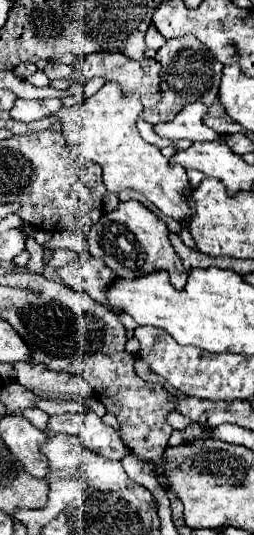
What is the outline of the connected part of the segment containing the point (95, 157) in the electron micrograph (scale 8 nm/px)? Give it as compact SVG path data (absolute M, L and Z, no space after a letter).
M104 84L94 96L78 104L76 110L82 118L78 146L82 146L88 160L104 170L102 180L108 192L118 194L122 190L136 190L162 214L174 218L180 226L186 226L186 220L194 216L194 210L188 204L192 186L184 168L170 168L170 160L162 156L160 148L140 138L136 130L136 118L142 112L140 100L136 96L124 96L118 84Z

